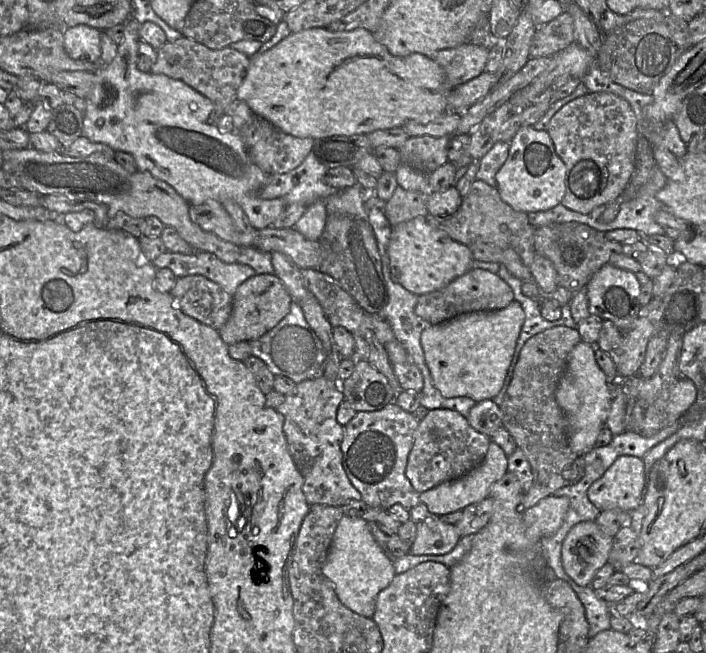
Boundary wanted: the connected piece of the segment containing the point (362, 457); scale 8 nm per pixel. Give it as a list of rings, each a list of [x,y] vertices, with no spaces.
[[[392,402],[381,410],[357,412],[355,417],[344,426],[343,440],[341,442],[343,467],[353,486],[361,493],[362,501],[385,510],[395,504],[410,510],[421,503],[420,493],[413,488],[405,474],[408,455],[413,447],[418,425],[419,421],[413,413],[406,412]]]

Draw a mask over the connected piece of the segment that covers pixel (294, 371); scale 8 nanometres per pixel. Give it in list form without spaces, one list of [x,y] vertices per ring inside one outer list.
[[[295,301],[291,303],[290,312],[274,328],[248,342],[252,355],[260,358],[275,376],[288,377],[295,383],[324,376],[327,351]]]

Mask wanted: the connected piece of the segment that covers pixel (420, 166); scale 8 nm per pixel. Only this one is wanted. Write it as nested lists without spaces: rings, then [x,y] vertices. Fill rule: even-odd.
[[[419,136],[410,137],[397,150],[401,163],[416,170],[430,174],[448,162],[447,146],[452,136],[443,137]]]

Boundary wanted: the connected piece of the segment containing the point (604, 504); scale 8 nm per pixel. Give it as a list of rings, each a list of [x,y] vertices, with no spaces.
[[[623,455],[588,488],[587,496],[600,511],[633,511],[642,503],[646,484],[643,458]]]

